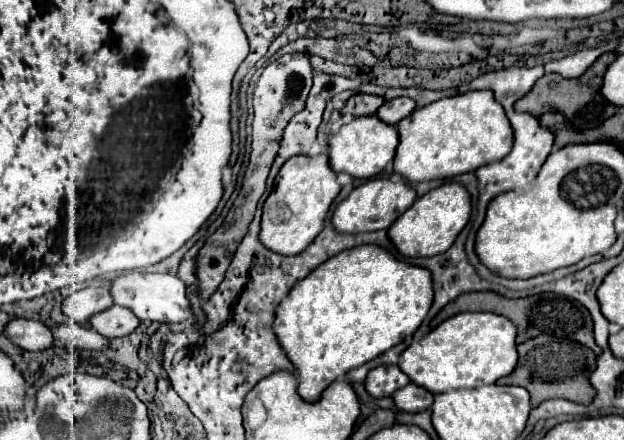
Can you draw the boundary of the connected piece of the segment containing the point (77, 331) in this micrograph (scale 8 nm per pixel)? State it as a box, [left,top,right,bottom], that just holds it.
[53,322,109,350]

